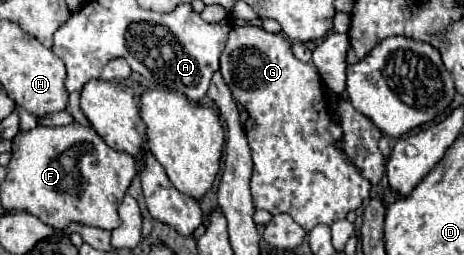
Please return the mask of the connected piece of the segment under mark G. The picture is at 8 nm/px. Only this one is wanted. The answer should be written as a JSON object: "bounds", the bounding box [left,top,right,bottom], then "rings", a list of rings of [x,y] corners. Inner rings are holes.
{"bounds":[220,24,370,232],"rings":[[[256,24],[232,26],[220,56],[220,72],[234,100],[240,102],[254,120],[254,128],[248,132],[248,144],[254,160],[250,190],[256,208],[268,210],[270,214],[288,212],[310,232],[316,224],[332,224],[334,220],[346,218],[350,210],[356,210],[364,198],[368,198],[370,182],[364,180],[356,166],[334,146],[334,142],[342,138],[342,128],[332,120],[330,102],[316,66],[312,62],[300,62],[284,36],[270,34]]]}

